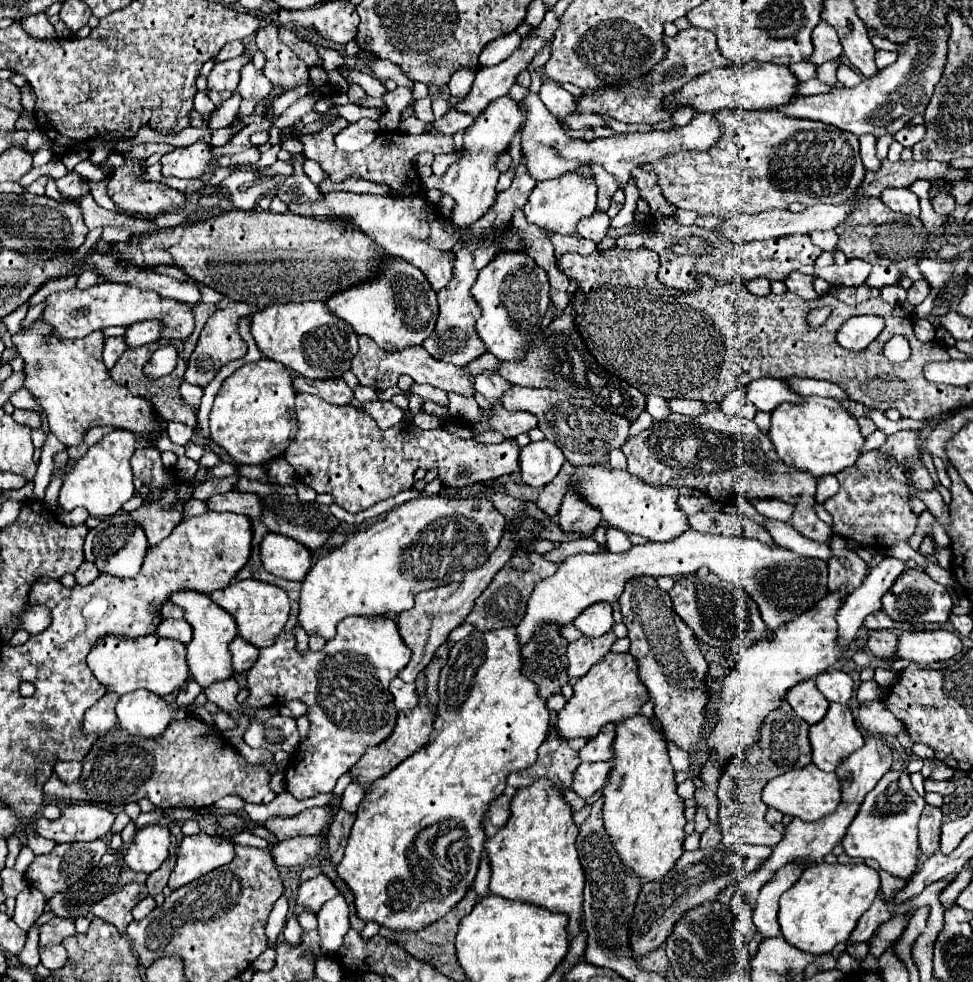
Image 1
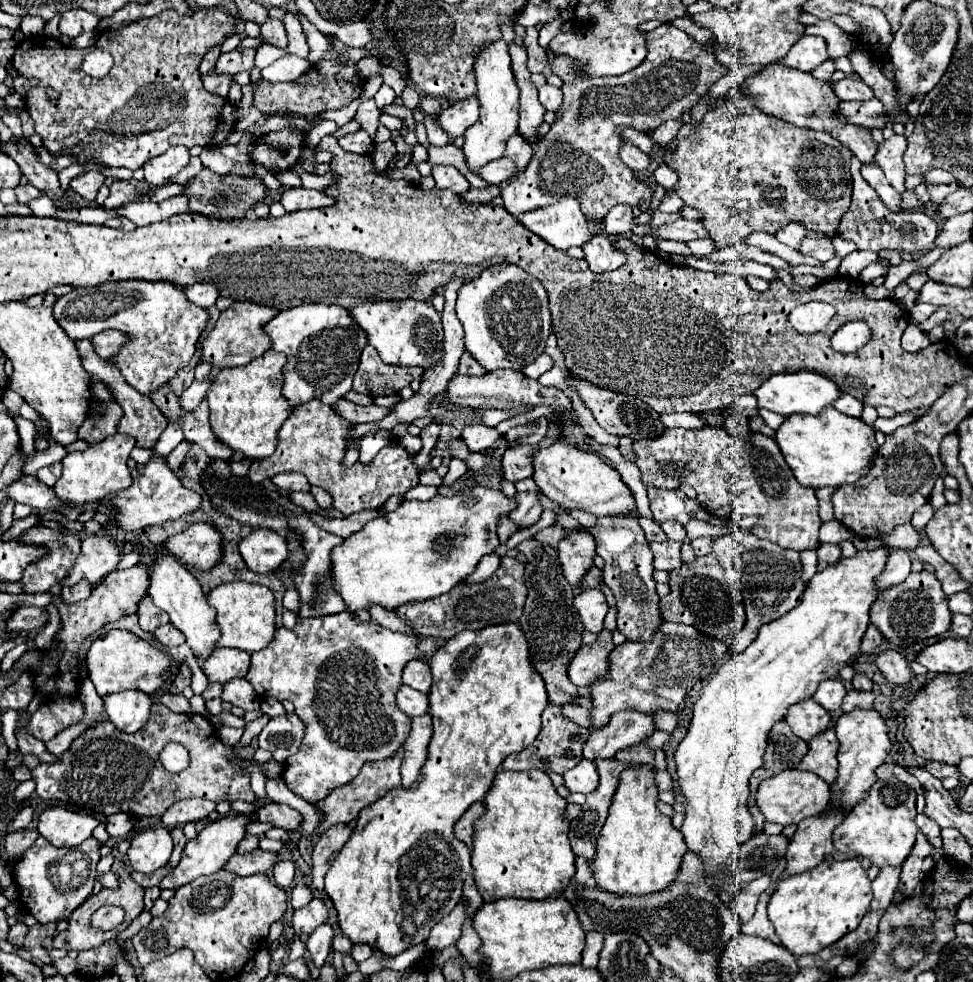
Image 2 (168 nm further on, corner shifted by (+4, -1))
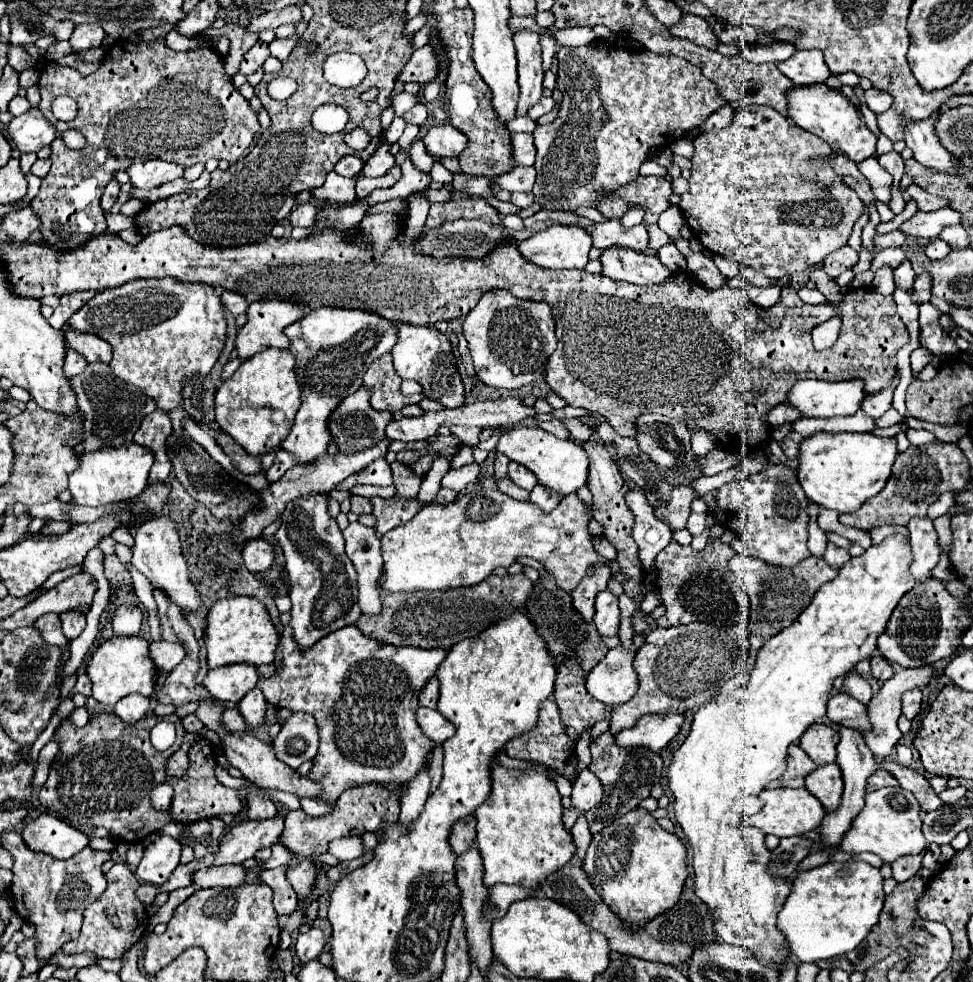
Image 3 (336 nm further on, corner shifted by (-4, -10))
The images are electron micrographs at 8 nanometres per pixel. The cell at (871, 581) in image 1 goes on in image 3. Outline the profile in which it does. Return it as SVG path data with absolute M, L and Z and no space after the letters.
M912 517L906 529L912 537L912 553L914 553L912 575L924 581L940 559L938 533L934 529L934 521L930 517Z

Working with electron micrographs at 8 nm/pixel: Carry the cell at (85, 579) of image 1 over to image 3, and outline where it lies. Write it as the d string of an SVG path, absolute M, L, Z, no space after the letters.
M72 611L72 615L64 615L64 619L62 619L62 633L68 641L72 641L82 633L84 625L86 625L86 617L76 615L76 611Z

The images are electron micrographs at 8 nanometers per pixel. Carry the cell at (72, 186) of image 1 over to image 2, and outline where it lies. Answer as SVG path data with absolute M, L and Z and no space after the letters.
M84 172L70 180L70 188L80 194L86 202L92 202L98 194L98 188L104 184L104 176L100 172Z

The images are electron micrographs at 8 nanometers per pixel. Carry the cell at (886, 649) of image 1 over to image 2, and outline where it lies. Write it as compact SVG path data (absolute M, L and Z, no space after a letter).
M884 650L876 654L874 666L878 666L878 670L884 674L888 682L898 684L898 686L908 686L910 668L908 668L906 658L898 650Z

